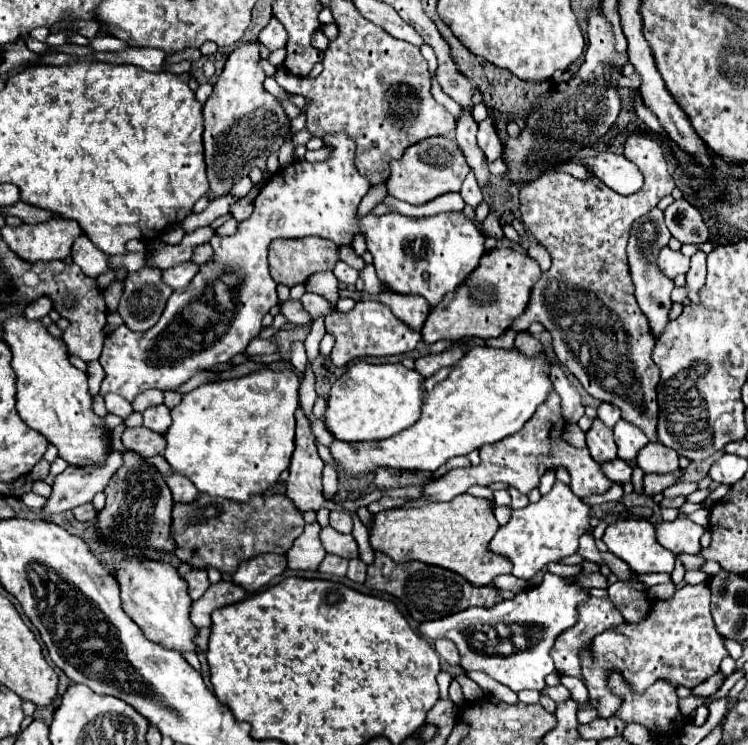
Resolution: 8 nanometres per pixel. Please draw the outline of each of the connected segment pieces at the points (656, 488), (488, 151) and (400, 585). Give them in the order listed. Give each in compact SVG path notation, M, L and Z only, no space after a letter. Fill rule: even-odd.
M681 469L679 471L673 471L673 473L649 473L643 477L643 495L647 497L655 497L659 493L663 493L667 487L679 483L679 477L681 477Z
M485 119L485 121L479 123L477 141L479 141L479 147L481 147L481 151L485 153L485 157L487 157L489 163L501 157L503 147L501 147L501 139L499 139L499 135L497 135L495 121L493 121L493 119Z
M375 553L375 563L367 567L367 587L377 589L377 591L385 591L391 593L393 597L397 597L399 601L403 601L403 605L407 607L409 615L415 621L433 621L433 619L441 619L453 613L459 613L467 607L493 607L495 603L501 603L503 597L497 595L497 589L487 585L487 587L473 587L471 583L467 583L461 575L455 575L453 571L443 571L439 567L431 567L425 563L393 563L387 555L383 553Z

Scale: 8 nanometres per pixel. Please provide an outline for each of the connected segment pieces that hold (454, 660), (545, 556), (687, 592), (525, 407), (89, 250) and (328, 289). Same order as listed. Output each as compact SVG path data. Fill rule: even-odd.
M437 639L435 641L435 651L451 665L459 665L459 651L455 647L455 643L451 643L449 639Z
M557 481L553 489L547 495L543 495L537 503L529 503L527 507L513 511L509 523L505 527L499 527L497 535L489 541L487 549L511 561L513 577L531 581L547 563L577 553L579 537L587 533L589 519L589 505L581 503L581 499L575 497L567 485Z
M701 583L701 585L685 585L681 589L677 589L673 593L673 597L663 599L663 601L653 601L651 609L647 613L647 617L639 623L621 623L615 625L603 633L599 633L591 645L587 647L587 651L581 651L581 675L585 681L585 687L589 689L589 701L591 705L597 709L597 717L607 719L611 717L619 705L621 705L621 695L613 693L607 683L609 683L609 675L611 673L619 673L623 677L623 681L631 687L633 693L645 693L645 689L649 685L653 685L655 681L667 681L673 687L689 687L693 689L695 685L707 681L709 677L713 677L719 671L719 665L723 661L723 657L729 655L721 635L715 631L711 613L709 613L709 585Z
M473 347L457 365L443 367L435 375L423 381L423 403L421 417L413 427L399 431L399 435L377 439L377 441L333 441L329 451L333 455L333 469L337 475L361 477L367 473L375 473L379 467L395 469L395 471L437 471L443 463L447 463L455 455L469 455L475 449L481 449L487 443L497 443L513 433L517 433L535 413L535 409L545 401L549 391L553 389L549 379L551 361L541 355L535 359L527 359L519 351L511 349L493 349L493 347Z
M79 235L73 245L71 245L71 257L73 263L77 263L85 275L89 277L99 277L109 269L107 265L107 255L103 255L87 235Z
M327 271L327 273L315 273L315 275L311 275L305 287L307 287L307 291L317 293L317 295L321 295L323 299L327 299L331 305L335 305L337 299L339 299L337 279L335 279L335 275L329 273L329 271Z

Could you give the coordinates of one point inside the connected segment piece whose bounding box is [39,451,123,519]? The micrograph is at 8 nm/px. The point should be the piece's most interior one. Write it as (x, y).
(74, 486)

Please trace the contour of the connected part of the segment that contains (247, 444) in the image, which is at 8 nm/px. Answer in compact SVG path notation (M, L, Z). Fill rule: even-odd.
M261 369L239 379L205 383L185 393L181 403L171 409L173 423L165 433L167 449L163 457L169 461L173 471L187 475L203 493L235 501L247 501L251 495L261 495L265 489L273 487L281 471L289 467L295 447L295 409L299 405L297 389L299 377L293 369Z

